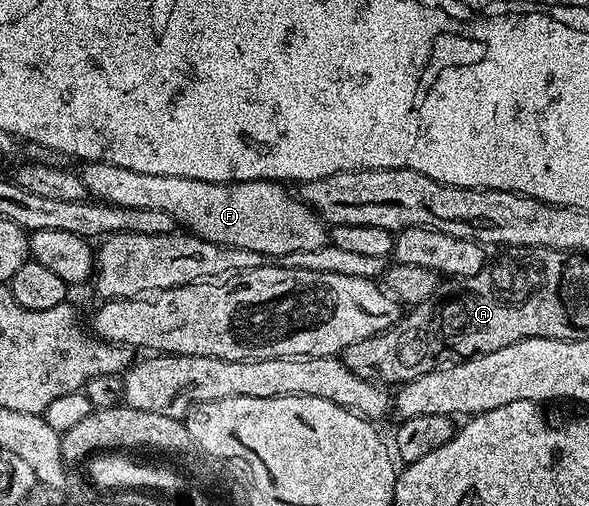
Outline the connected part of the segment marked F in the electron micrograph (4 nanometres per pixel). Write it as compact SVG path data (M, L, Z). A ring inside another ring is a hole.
M111 163L81 164L80 178L86 186L87 196L100 203L111 203L114 207L131 207L132 209L164 209L189 234L199 235L220 245L236 249L256 249L256 253L267 257L297 253L303 249L320 249L328 241L328 227L301 198L289 195L283 184L268 179L257 179L247 183L209 183L180 177L160 177L152 173L136 173L132 169L117 167Z

